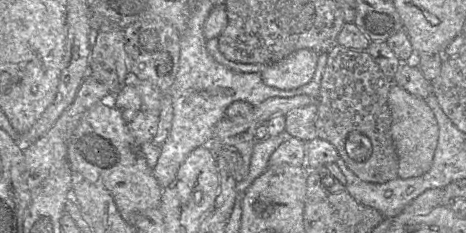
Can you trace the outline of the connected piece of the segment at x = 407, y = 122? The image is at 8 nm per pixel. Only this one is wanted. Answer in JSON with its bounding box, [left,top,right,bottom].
[388,83,439,179]

